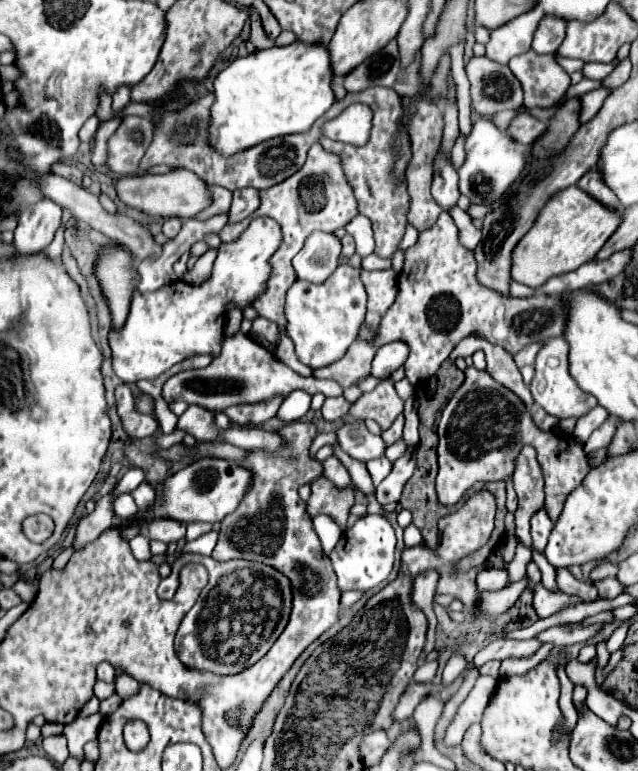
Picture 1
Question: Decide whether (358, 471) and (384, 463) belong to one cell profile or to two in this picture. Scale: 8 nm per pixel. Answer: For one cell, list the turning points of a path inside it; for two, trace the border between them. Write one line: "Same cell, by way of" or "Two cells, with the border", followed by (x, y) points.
Two cells, with the border (367, 463), (367, 469), (370, 473), (372, 482), (377, 487)

